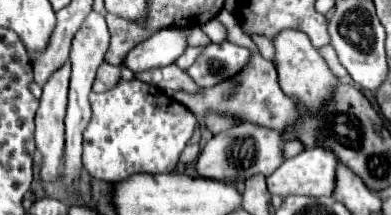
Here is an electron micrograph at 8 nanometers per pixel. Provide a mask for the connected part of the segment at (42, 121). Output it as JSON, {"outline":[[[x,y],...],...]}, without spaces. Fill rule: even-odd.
{"outline":[[[63,64],[63,68],[59,68],[59,72],[51,74],[47,84],[43,86],[43,96],[41,96],[41,104],[35,116],[35,142],[37,142],[37,150],[43,156],[43,170],[41,176],[43,180],[55,180],[59,174],[59,166],[63,160],[63,146],[65,146],[65,128],[63,128],[63,118],[65,118],[65,106],[67,106],[67,90],[69,90],[69,76],[71,76],[71,64]]]}

